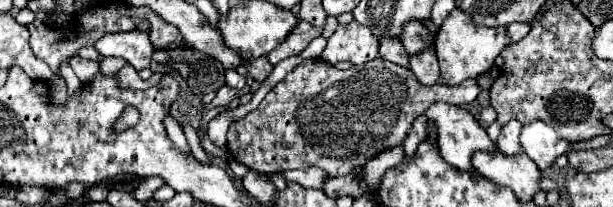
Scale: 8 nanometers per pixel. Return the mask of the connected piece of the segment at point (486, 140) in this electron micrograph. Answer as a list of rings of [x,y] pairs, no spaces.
[[[445,102],[433,104],[433,106],[425,112],[425,116],[431,118],[431,120],[435,120],[437,126],[439,126],[439,140],[437,140],[437,144],[439,144],[439,150],[441,150],[443,160],[449,162],[449,164],[453,164],[453,166],[459,168],[459,170],[469,170],[469,174],[471,174],[473,178],[479,178],[481,174],[479,174],[479,172],[473,168],[473,164],[471,164],[473,152],[477,152],[477,150],[481,150],[481,152],[495,152],[495,150],[497,150],[497,144],[495,144],[495,142],[487,136],[487,132],[477,124],[477,118],[475,118],[471,112],[467,112],[467,110],[463,110],[463,108],[459,108],[459,106],[445,104]]]

